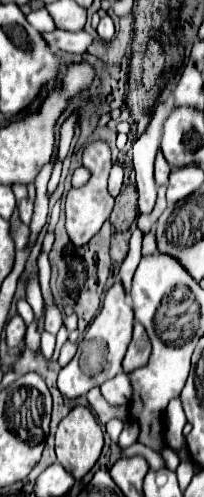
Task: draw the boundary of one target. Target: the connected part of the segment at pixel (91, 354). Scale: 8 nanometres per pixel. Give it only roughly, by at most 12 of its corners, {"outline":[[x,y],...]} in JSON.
{"outline":[[121,280],[105,294],[59,392],[79,398],[121,372],[133,308]]}

